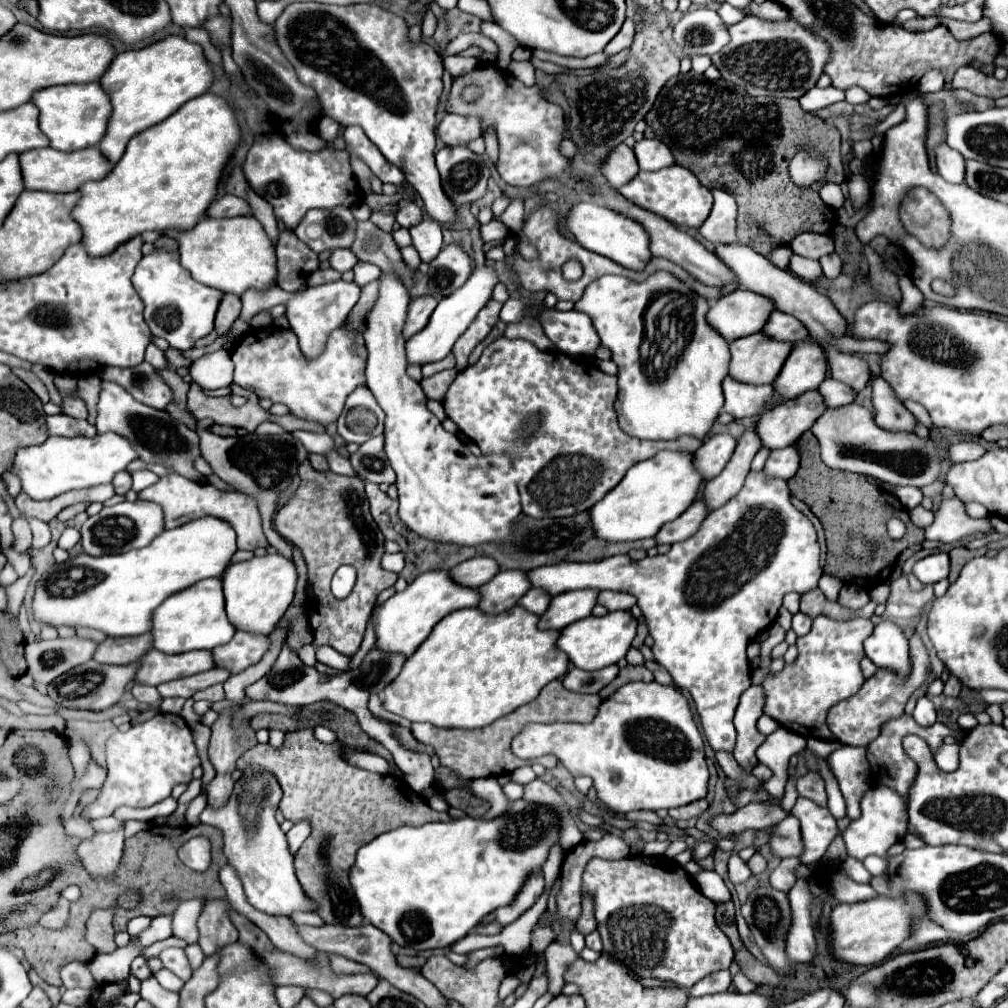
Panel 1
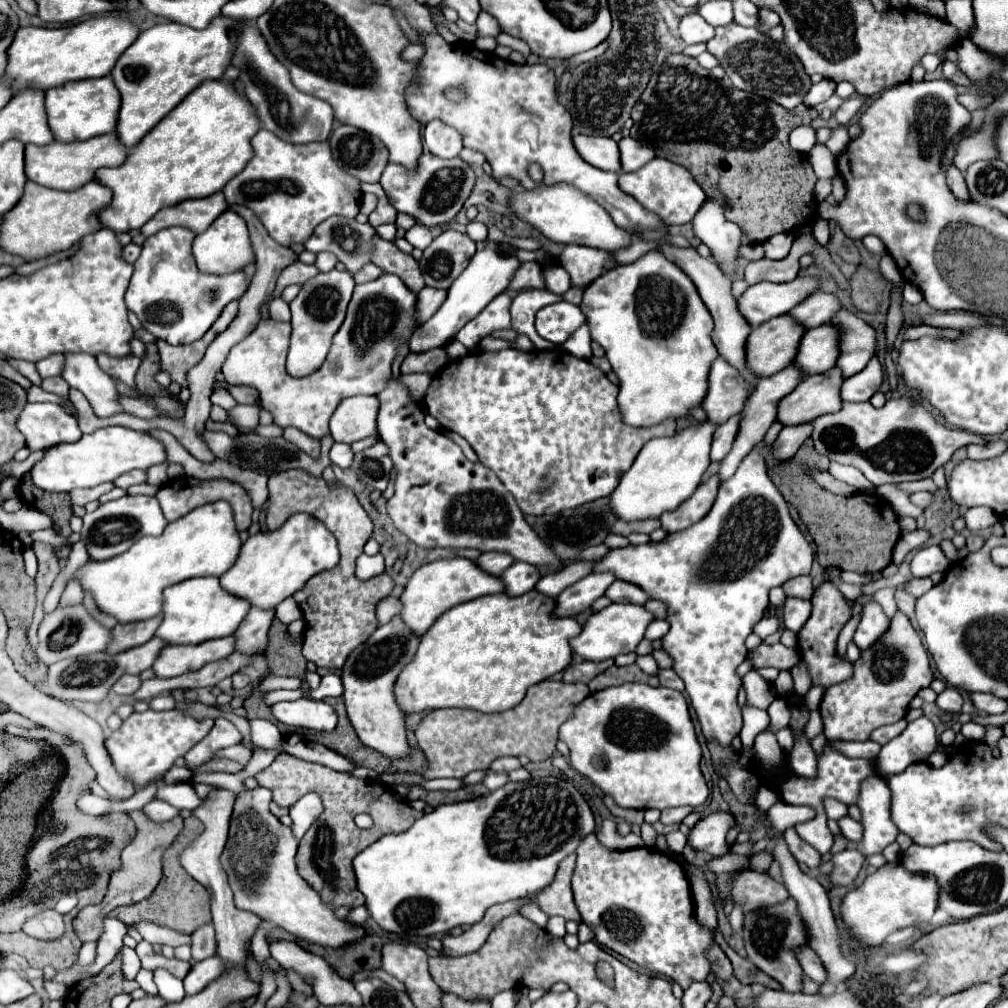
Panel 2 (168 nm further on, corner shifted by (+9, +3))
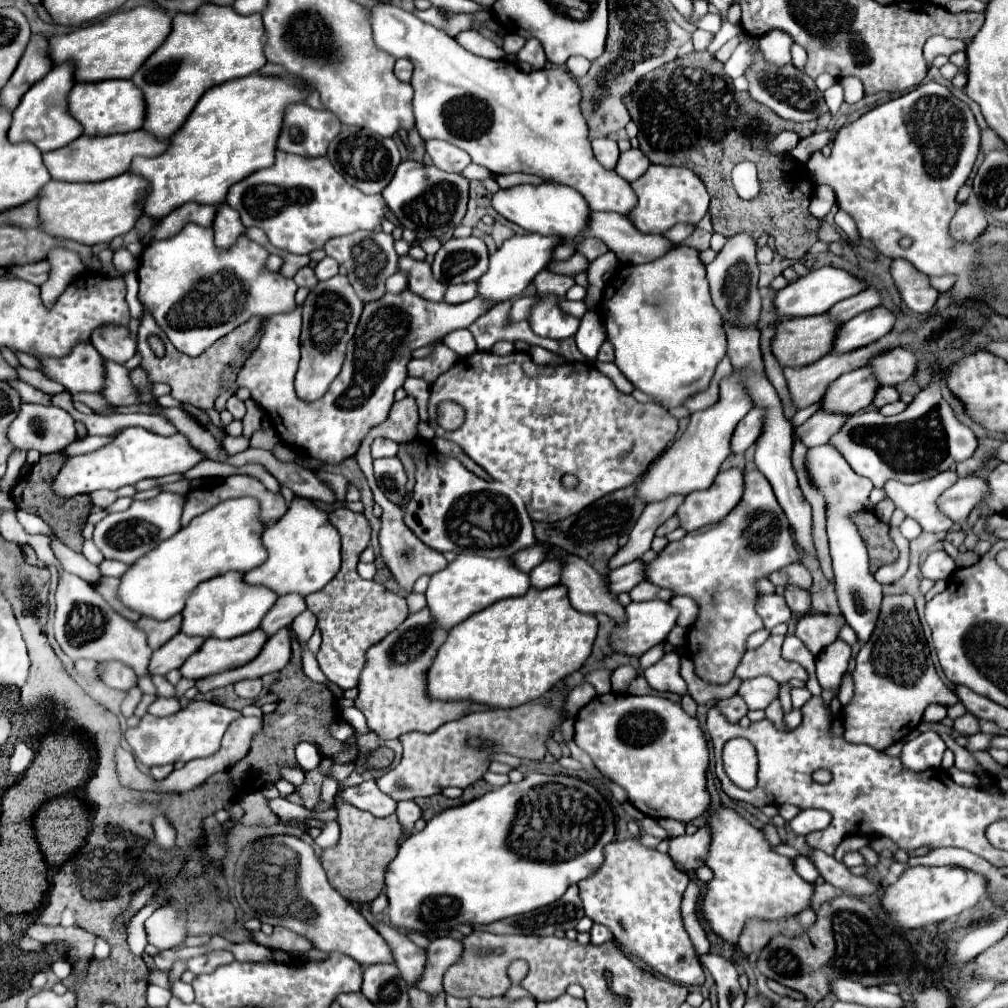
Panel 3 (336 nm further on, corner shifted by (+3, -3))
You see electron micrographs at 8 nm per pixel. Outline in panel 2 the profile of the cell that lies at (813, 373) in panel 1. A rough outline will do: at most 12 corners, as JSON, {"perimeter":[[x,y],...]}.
{"perimeter":[[828,322],[806,330],[796,362],[806,374],[830,370],[840,330]]}

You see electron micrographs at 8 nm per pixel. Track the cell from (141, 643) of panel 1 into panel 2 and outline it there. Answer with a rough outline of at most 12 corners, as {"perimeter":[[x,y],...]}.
{"perimeter":[[162,616],[114,626],[108,652],[148,642]]}

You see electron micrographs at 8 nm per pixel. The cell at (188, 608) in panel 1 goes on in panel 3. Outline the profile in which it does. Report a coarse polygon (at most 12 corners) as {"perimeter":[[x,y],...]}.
{"perimeter":[[242,574],[210,578],[186,598],[180,632],[236,638],[276,602]]}

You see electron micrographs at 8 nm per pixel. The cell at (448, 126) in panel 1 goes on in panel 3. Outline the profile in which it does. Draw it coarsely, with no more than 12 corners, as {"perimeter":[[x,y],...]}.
{"perimeter":[[426,140],[426,152],[444,172],[462,172],[470,156],[446,140]]}

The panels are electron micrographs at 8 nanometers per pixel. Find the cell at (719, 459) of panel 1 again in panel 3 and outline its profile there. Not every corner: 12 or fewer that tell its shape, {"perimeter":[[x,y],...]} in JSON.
{"perimeter":[[752,408],[736,426],[730,450],[744,454],[762,432],[762,408]]}

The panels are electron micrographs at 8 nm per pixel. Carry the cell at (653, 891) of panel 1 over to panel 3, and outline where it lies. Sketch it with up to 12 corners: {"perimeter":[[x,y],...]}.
{"perimeter":[[638,840],[578,882],[586,916],[680,984],[704,970],[684,930],[688,874]]}

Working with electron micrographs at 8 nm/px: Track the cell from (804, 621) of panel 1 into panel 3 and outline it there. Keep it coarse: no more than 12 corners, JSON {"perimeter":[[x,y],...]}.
{"perimeter":[[798,586],[784,592],[788,608],[800,616],[810,614],[810,592]]}

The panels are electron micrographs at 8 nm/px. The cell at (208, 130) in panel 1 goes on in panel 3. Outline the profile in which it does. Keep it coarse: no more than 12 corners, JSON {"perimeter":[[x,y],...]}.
{"perimeter":[[250,74],[210,88],[166,152],[132,160],[142,214],[222,204],[274,162],[304,92]]}

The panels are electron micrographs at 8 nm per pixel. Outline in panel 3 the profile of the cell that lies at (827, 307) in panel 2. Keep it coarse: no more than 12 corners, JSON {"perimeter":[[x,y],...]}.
{"perimeter":[[872,288],[840,300],[826,314],[842,324],[876,308],[880,294]]}

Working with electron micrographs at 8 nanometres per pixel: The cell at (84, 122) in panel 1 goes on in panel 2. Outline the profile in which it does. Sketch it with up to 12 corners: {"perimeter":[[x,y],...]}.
{"perimeter":[[112,76],[46,90],[56,140],[116,130],[120,92]]}

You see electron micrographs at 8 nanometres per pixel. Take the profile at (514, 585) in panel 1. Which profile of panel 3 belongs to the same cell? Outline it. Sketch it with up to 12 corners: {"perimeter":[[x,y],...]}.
{"perimeter":[[546,560],[530,572],[536,590],[560,582],[560,562]]}

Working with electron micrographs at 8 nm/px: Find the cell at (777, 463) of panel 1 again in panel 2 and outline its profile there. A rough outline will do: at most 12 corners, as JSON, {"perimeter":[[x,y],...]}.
{"perimeter":[[812,422],[784,426],[774,456],[790,460],[812,434]]}

